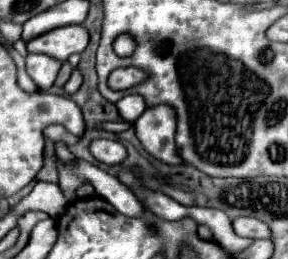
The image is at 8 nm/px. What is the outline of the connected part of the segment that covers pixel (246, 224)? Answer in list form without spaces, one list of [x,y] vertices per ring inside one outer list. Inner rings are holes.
[[[239,217],[233,221],[233,229],[239,237],[251,237],[251,239],[269,239],[271,233],[265,223],[253,219],[253,217]]]

